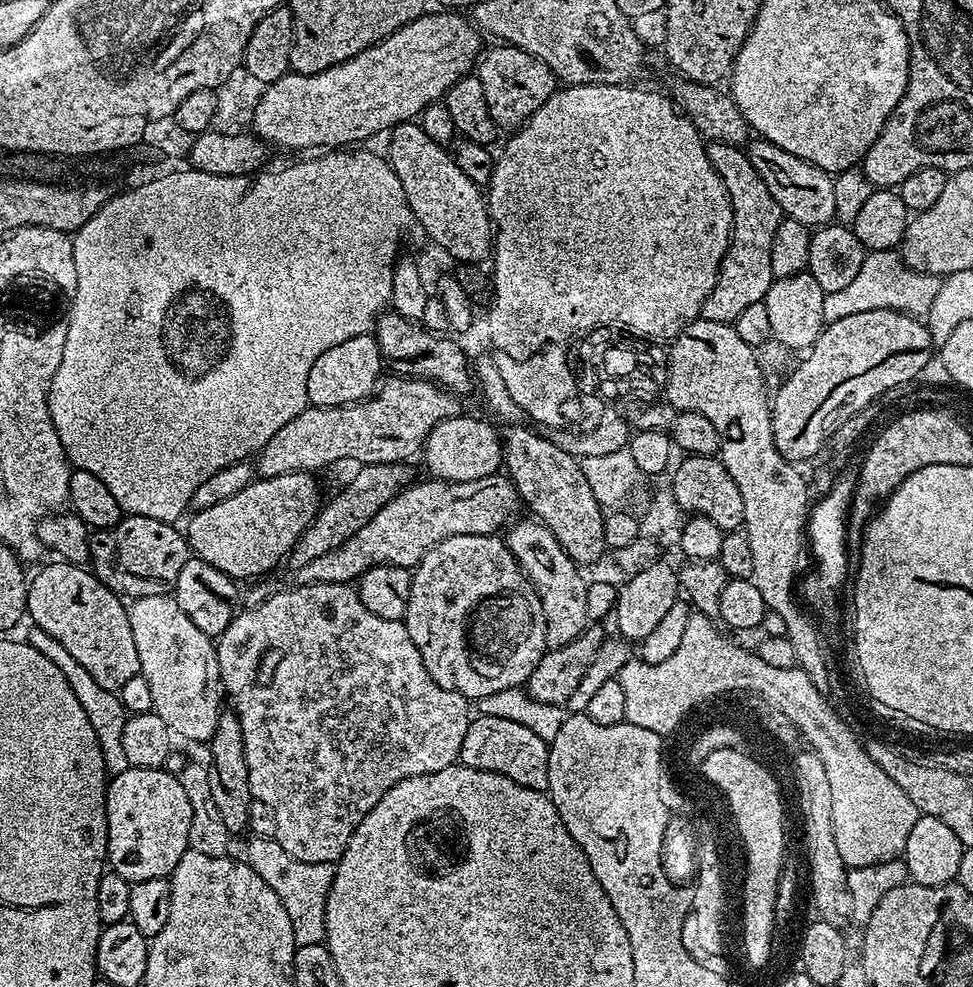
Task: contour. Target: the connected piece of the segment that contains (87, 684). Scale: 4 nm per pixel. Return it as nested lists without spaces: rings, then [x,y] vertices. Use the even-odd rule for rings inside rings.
[[[35,626],[29,627],[29,629],[26,643],[34,646],[34,650],[38,650],[38,654],[46,654],[46,658],[50,658],[50,662],[54,662],[54,666],[58,666],[58,670],[62,670],[62,674],[66,674],[66,682],[70,682],[70,690],[74,690],[78,702],[82,702],[82,710],[86,710],[86,718],[90,718],[90,726],[94,726],[94,734],[98,738],[98,746],[102,750],[105,773],[109,777],[122,774],[122,770],[128,768],[128,763],[122,747],[122,730],[126,713],[119,695],[98,686],[98,682],[94,682],[94,677],[66,651],[62,642],[50,638],[50,634],[46,634],[46,630]]]

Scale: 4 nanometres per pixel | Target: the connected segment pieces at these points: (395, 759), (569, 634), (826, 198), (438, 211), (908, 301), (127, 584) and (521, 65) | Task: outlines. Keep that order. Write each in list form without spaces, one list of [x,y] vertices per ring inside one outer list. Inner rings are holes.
[[[301,584],[289,589],[289,592],[276,591],[258,606],[237,611],[230,626],[226,626],[224,633],[215,641],[220,683],[227,699],[229,696],[236,703],[234,711],[242,726],[252,799],[266,802],[266,806],[274,810],[274,839],[298,862],[335,865],[346,850],[346,842],[350,842],[350,834],[354,834],[358,822],[366,818],[368,811],[375,806],[378,798],[382,798],[382,794],[386,794],[386,790],[390,790],[390,786],[402,782],[402,778],[446,770],[446,766],[459,761],[462,738],[466,738],[470,719],[470,701],[467,696],[438,686],[438,682],[430,678],[430,670],[422,666],[422,654],[418,654],[418,646],[414,646],[403,620],[387,620],[378,618],[378,614],[370,614],[355,587],[346,584]]]
[[[535,518],[527,519],[521,524],[513,523],[507,529],[509,532],[508,536],[506,535],[506,543],[514,554],[516,563],[520,565],[521,572],[528,577],[542,602],[548,648],[566,646],[578,638],[590,624],[586,610],[589,581],[584,580],[583,574],[580,573],[583,572],[581,565],[575,564],[570,554],[562,550],[558,538],[554,538],[552,531]]]
[[[763,138],[753,139],[746,148],[751,164],[767,186],[781,213],[794,221],[802,222],[809,228],[823,227],[835,219],[834,178],[822,168],[774,146]]]
[[[419,123],[397,124],[388,138],[386,159],[398,174],[398,182],[402,182],[415,223],[420,223],[425,234],[442,251],[449,252],[453,261],[465,264],[487,261],[492,250],[494,229],[481,185],[470,182],[470,178],[458,170],[451,151],[445,145],[434,142],[434,138],[429,138]]]
[[[897,249],[872,251],[865,255],[857,277],[845,289],[825,293],[822,314],[828,324],[852,314],[878,309],[893,309],[896,312],[906,312],[909,316],[924,318],[940,289],[941,277],[906,267]]]
[[[121,515],[120,521],[109,528],[97,528],[88,538],[88,560],[90,570],[111,592],[121,598],[137,596],[166,596],[175,589],[178,573],[190,558],[187,535],[179,532],[176,524],[158,522],[158,518]]]
[[[501,43],[496,47],[500,48],[492,48],[489,52],[487,49],[483,53],[474,75],[482,82],[486,106],[490,109],[490,118],[494,118],[497,129],[504,130],[504,128],[508,128],[507,130],[515,130],[526,123],[534,112],[552,96],[552,93],[558,87],[558,81],[555,74],[550,70],[550,66],[546,66],[546,62],[534,58],[534,54],[526,54],[526,50],[516,47],[515,44]]]

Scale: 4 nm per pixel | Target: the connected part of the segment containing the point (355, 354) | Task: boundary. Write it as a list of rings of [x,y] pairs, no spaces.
[[[375,335],[355,336],[346,342],[338,342],[338,346],[330,346],[330,350],[318,354],[314,366],[310,366],[310,378],[306,378],[309,405],[329,408],[367,400],[381,383],[380,364],[382,357]]]

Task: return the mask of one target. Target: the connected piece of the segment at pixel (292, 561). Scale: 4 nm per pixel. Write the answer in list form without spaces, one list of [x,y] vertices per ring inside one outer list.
[[[400,463],[359,465],[355,469],[357,472],[353,474],[352,481],[312,517],[310,526],[306,526],[306,530],[289,552],[287,567],[290,566],[289,569],[295,570],[306,566],[306,562],[314,562],[314,558],[322,558],[322,554],[334,550],[358,530],[362,530],[362,526],[366,526],[370,518],[374,518],[374,514],[378,514],[378,510],[382,510],[382,506],[386,506],[386,502],[394,499],[409,483],[410,477],[406,469],[407,467]]]

